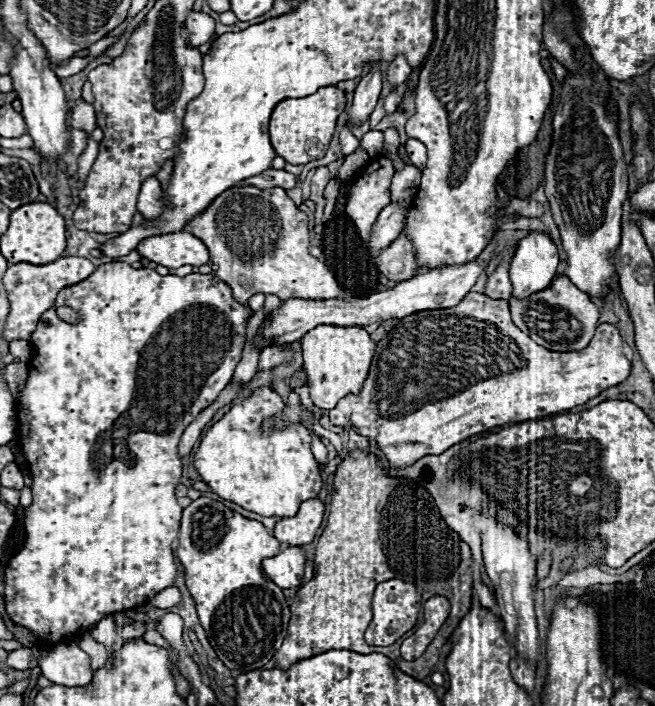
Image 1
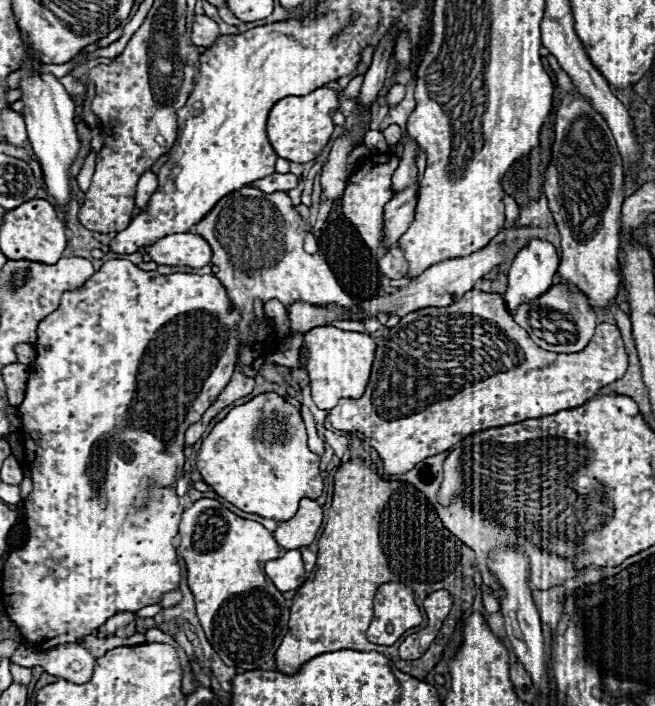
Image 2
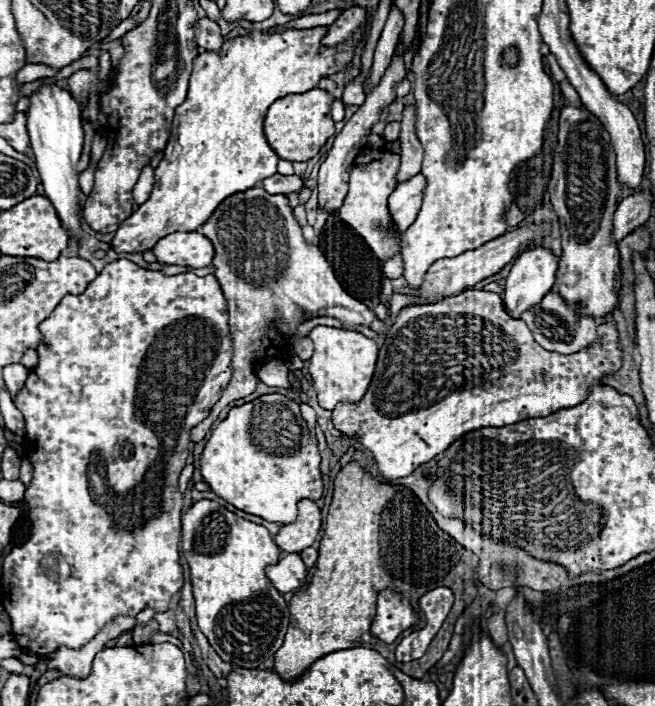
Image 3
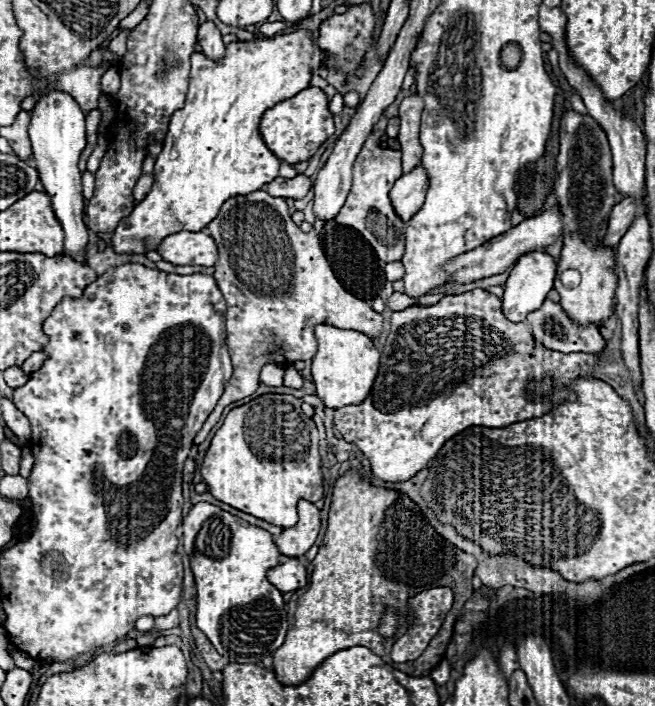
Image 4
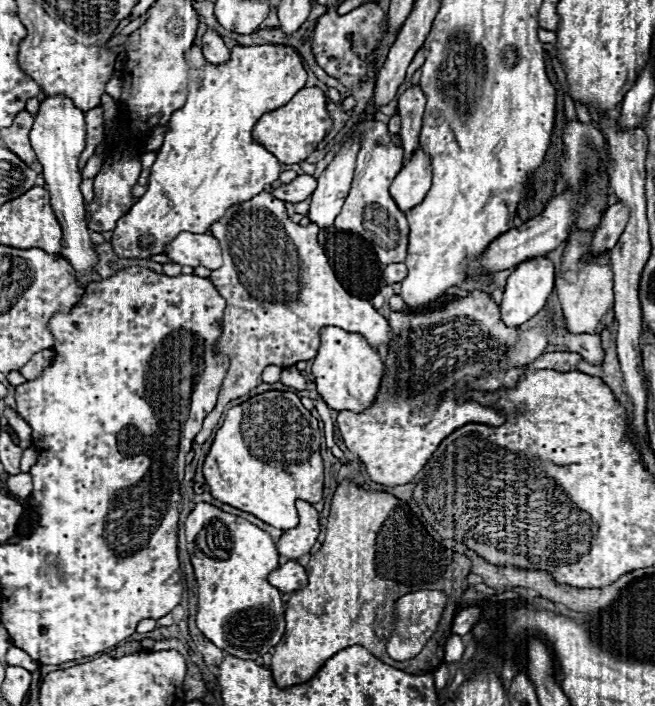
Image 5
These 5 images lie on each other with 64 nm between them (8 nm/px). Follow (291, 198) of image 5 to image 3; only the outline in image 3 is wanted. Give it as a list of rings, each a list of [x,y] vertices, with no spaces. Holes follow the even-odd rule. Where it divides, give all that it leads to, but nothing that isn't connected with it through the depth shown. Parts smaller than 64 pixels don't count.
[[[274,174],[272,178],[266,178],[262,182],[262,188],[268,194],[290,194],[290,192],[300,192],[304,188],[304,180],[300,176]]]

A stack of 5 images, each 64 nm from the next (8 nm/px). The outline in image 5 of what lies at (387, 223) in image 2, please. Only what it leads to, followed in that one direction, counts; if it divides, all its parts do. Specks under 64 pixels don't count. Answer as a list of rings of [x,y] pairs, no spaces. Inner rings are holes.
[[[418,150],[414,158],[394,178],[390,186],[390,196],[394,198],[396,206],[400,206],[400,210],[408,214],[412,206],[418,206],[424,200],[426,192],[430,190],[430,184],[432,184],[430,160],[422,150]]]

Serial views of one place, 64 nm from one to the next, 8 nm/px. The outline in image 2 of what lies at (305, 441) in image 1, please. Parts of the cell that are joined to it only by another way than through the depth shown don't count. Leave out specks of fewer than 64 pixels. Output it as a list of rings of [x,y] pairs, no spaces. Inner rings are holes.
[[[264,392],[246,404],[234,406],[228,416],[210,430],[202,442],[196,466],[202,480],[240,510],[286,522],[296,514],[302,498],[316,500],[324,488],[318,468],[320,458],[308,450],[306,440],[300,410],[276,392]],[[264,420],[266,434],[258,434]]]

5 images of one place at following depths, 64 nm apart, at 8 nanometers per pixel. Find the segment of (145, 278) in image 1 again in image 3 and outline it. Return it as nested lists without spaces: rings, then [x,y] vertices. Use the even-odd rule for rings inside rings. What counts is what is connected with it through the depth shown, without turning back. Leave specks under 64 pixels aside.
[[[114,260],[110,264],[106,264],[102,268],[102,272],[88,284],[88,288],[82,292],[82,294],[66,294],[62,298],[62,302],[56,306],[56,310],[44,320],[40,322],[40,332],[42,332],[42,344],[36,348],[38,352],[38,366],[30,370],[30,376],[26,380],[26,386],[20,390],[18,398],[16,398],[16,408],[24,414],[24,420],[26,420],[26,448],[28,448],[28,456],[30,456],[30,462],[32,462],[32,482],[24,494],[24,500],[28,502],[28,518],[30,518],[30,538],[24,546],[20,548],[14,548],[2,562],[2,588],[8,592],[8,598],[10,598],[10,608],[6,608],[6,612],[10,614],[10,620],[12,620],[12,634],[14,634],[14,640],[22,646],[22,648],[28,648],[30,652],[34,654],[50,654],[50,652],[56,652],[58,648],[82,648],[84,644],[88,644],[102,626],[106,626],[110,620],[114,620],[116,616],[136,616],[140,610],[144,608],[154,608],[156,612],[166,612],[170,610],[170,606],[174,604],[174,594],[180,592],[182,588],[182,566],[180,566],[180,552],[178,552],[178,542],[180,542],[180,516],[182,516],[182,494],[178,492],[178,476],[182,472],[182,468],[186,466],[186,458],[188,458],[188,444],[190,444],[190,430],[194,426],[198,426],[210,412],[210,408],[218,402],[222,390],[228,386],[230,382],[230,376],[232,376],[232,334],[230,334],[230,328],[228,328],[228,306],[226,306],[226,298],[220,290],[220,284],[216,282],[216,278],[212,274],[200,278],[196,274],[178,274],[178,276],[164,276],[162,272],[156,272],[156,270],[144,270],[140,268],[138,264],[130,262],[130,260]],[[118,502],[120,504],[120,516],[114,516],[108,508],[110,504]]]

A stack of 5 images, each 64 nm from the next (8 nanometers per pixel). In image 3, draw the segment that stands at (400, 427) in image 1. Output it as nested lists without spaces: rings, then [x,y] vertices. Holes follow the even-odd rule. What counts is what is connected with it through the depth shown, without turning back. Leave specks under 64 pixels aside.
[[[466,290],[460,296],[438,304],[406,306],[390,326],[386,342],[378,350],[372,382],[360,402],[340,402],[332,410],[332,424],[346,436],[370,440],[370,452],[376,458],[384,478],[410,476],[416,466],[444,452],[460,434],[480,428],[502,428],[528,418],[542,418],[562,408],[584,402],[592,386],[612,376],[624,364],[624,352],[618,330],[610,324],[598,326],[596,344],[576,354],[556,354],[538,346],[528,326],[506,314],[500,294],[486,290]]]

